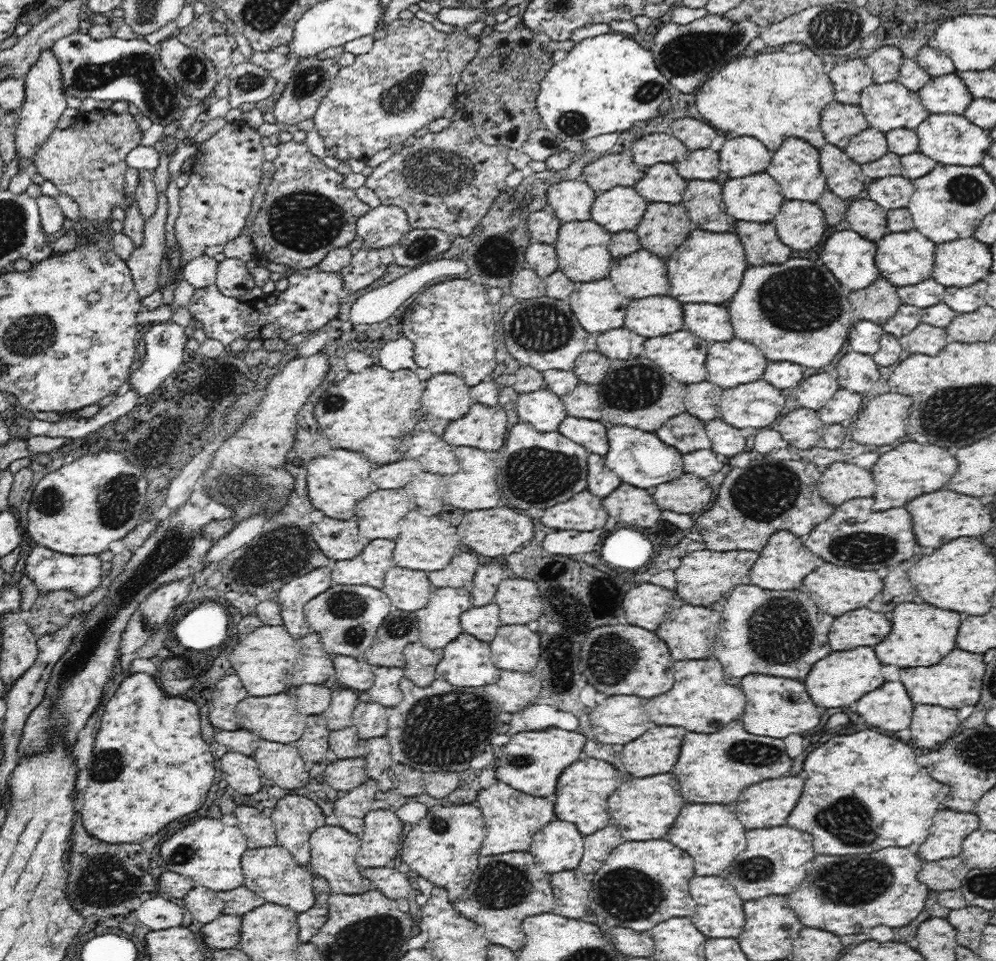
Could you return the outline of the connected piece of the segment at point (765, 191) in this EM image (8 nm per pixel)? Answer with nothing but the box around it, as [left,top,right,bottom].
[722,174,785,222]

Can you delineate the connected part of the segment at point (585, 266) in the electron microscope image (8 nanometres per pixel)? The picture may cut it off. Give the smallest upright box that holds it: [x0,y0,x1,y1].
[553,219,613,282]

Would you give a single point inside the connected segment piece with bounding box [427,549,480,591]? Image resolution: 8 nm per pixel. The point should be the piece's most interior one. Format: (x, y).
(459, 573)

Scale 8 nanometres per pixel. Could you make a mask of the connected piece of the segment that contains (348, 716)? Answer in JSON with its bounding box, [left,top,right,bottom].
[324,685,360,731]

